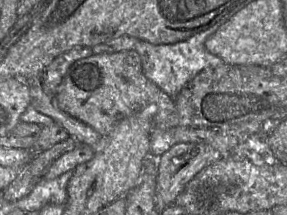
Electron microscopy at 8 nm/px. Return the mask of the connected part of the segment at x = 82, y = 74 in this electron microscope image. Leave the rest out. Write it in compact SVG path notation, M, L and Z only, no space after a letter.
M135 50L93 54L75 61L60 83L56 99L63 112L88 125L102 137L108 136L122 119L144 107L153 107L153 128L170 129L179 125L174 99L145 76L140 56Z

